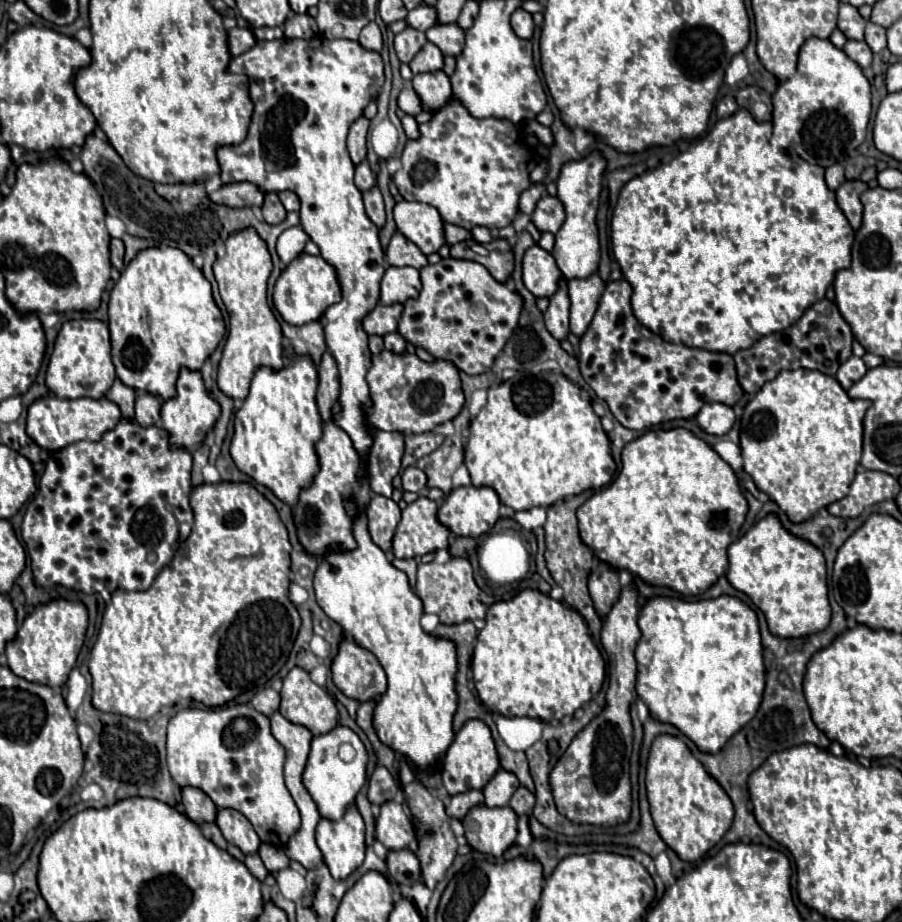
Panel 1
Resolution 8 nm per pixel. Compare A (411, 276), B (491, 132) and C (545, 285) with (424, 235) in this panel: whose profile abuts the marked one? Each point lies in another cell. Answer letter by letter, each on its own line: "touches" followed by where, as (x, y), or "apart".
A: apart
B: touches (428, 204)
C: apart

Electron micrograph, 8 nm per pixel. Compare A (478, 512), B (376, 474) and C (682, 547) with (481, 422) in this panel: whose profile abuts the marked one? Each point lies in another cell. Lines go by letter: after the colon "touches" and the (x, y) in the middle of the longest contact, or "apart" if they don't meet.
A: touches (490, 488)
B: apart
C: touches (604, 487)

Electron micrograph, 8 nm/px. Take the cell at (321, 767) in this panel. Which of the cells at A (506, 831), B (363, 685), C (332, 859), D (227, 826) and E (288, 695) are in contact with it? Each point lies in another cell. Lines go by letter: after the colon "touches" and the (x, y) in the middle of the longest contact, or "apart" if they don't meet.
A: apart
B: apart
C: touches (339, 818)
D: apart
E: touches (326, 732)

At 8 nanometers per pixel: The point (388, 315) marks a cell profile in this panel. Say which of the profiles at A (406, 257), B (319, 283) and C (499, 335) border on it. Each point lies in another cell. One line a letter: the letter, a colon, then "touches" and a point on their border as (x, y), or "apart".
A: apart
B: apart
C: touches (400, 317)

